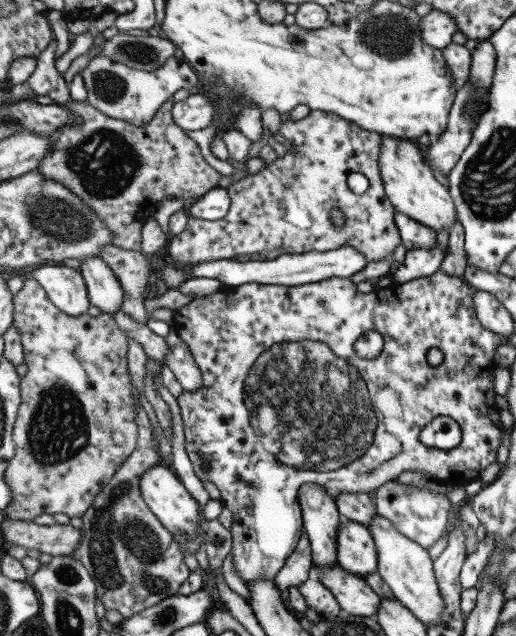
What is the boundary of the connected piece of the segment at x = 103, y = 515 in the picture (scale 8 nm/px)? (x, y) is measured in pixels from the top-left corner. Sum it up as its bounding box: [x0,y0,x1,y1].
[70,381,190,618]

